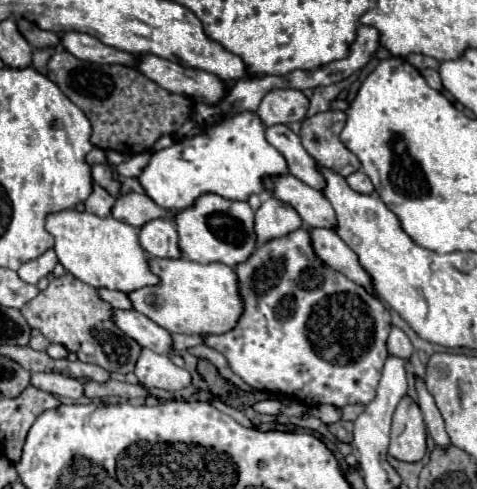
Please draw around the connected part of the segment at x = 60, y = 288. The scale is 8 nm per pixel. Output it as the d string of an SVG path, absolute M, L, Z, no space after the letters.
M71 273L51 279L47 289L39 291L35 299L21 307L21 313L33 329L39 329L51 343L73 351L83 363L99 365L109 373L131 373L135 369L141 353L139 343L119 331L113 323L113 307L99 299L97 289L75 279Z

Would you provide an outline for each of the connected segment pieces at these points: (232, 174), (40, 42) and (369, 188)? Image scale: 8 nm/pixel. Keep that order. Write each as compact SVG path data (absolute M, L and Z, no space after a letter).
M243 111L239 115L231 115L227 119L221 119L215 125L203 127L201 133L193 135L191 139L175 141L171 147L153 153L149 165L139 175L139 181L145 189L145 193L159 207L183 211L183 207L191 207L191 203L195 203L195 199L199 199L199 195L207 195L207 193L213 193L213 195L219 195L225 199L247 201L249 195L263 193L267 189L265 187L267 177L277 177L277 175L287 175L287 173L289 173L287 161L273 145L267 143L265 125L259 119L259 115L255 111Z
M17 19L17 27L21 31L21 35L35 47L35 49L43 49L43 47L57 47L59 45L59 35L51 33L51 31L41 31L37 25L29 23L27 19Z
M355 171L355 173L351 173L351 175L347 177L347 183L349 183L349 187L351 187L353 191L357 191L357 193L365 193L365 195L369 195L369 193L375 191L371 179L369 179L363 171Z

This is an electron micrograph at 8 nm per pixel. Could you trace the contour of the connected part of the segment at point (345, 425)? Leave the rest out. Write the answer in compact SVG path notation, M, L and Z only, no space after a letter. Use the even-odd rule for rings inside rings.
M337 421L337 423L333 423L333 425L329 425L329 429L331 429L331 433L337 437L337 439L341 439L341 441L351 441L351 423L349 421Z

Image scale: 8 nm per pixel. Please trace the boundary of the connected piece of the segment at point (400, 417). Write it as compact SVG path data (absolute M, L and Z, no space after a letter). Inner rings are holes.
M403 397L393 413L389 455L399 461L421 461L427 451L427 431L419 405L411 397Z

